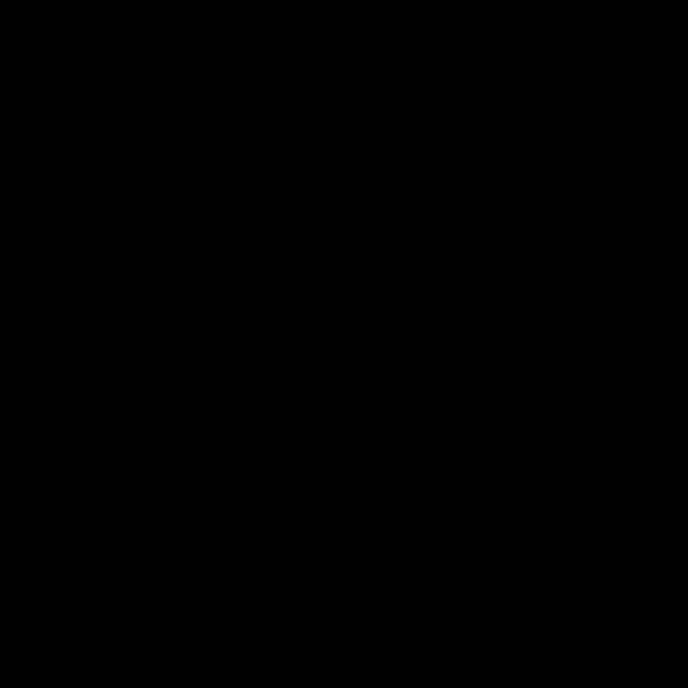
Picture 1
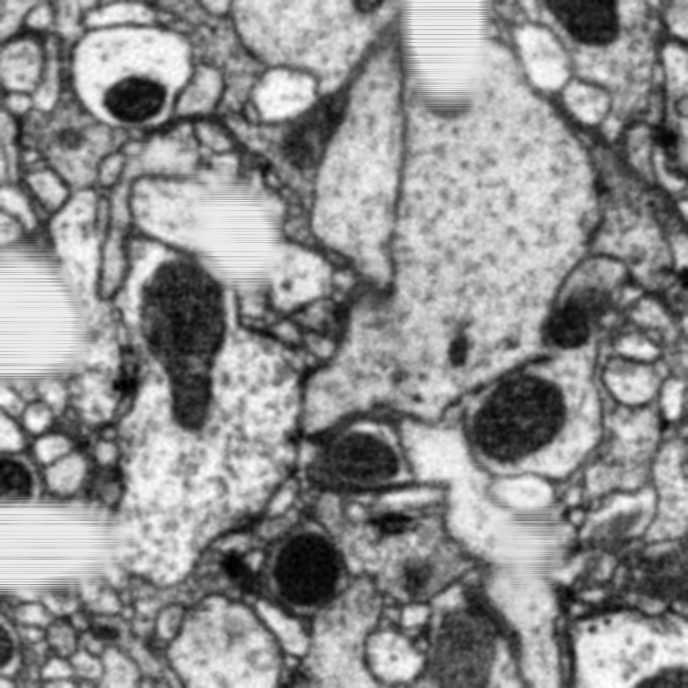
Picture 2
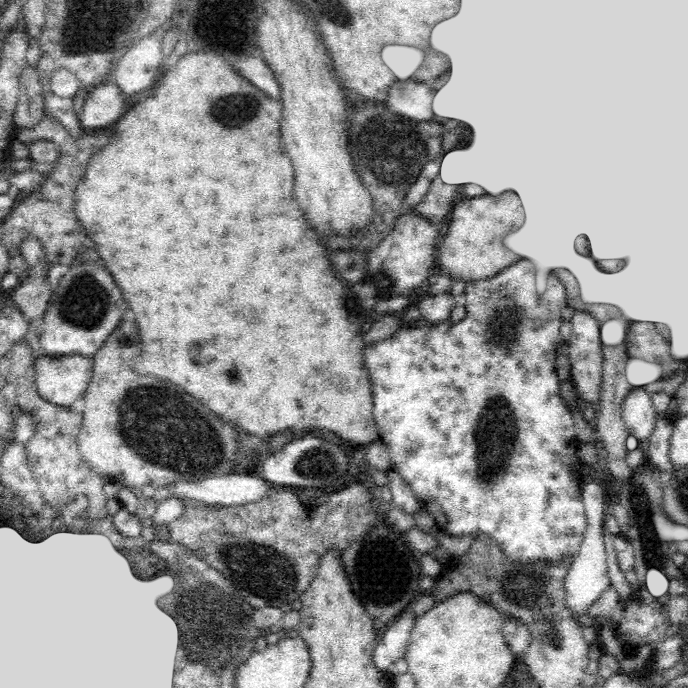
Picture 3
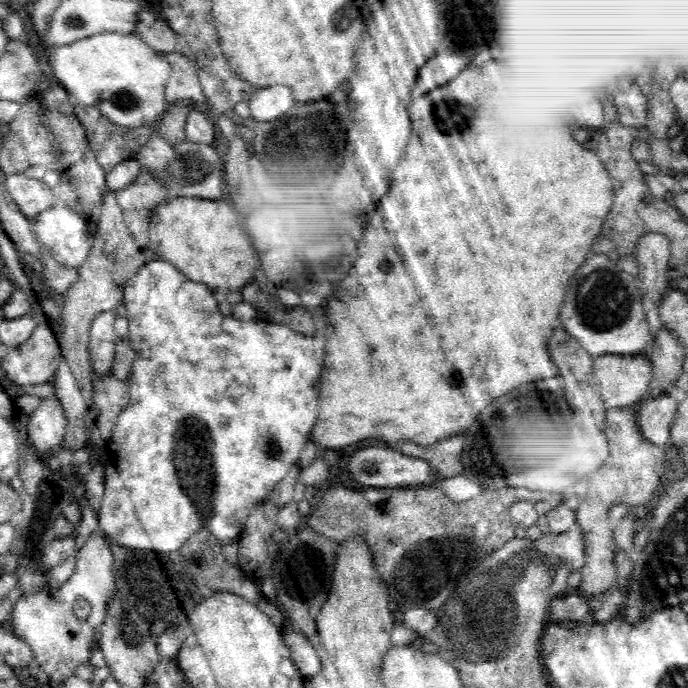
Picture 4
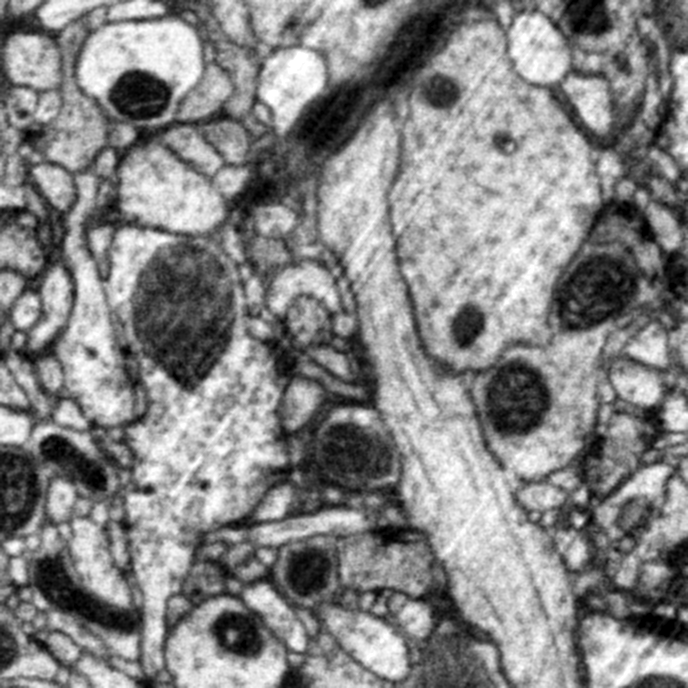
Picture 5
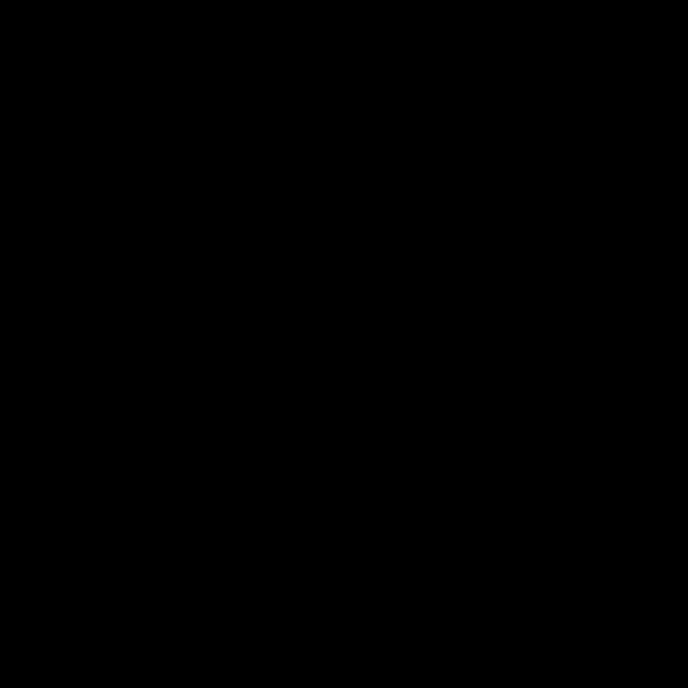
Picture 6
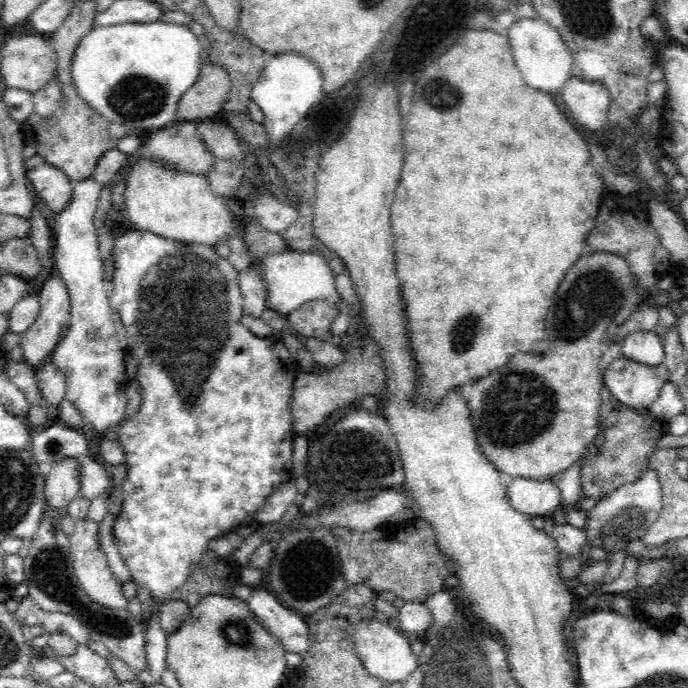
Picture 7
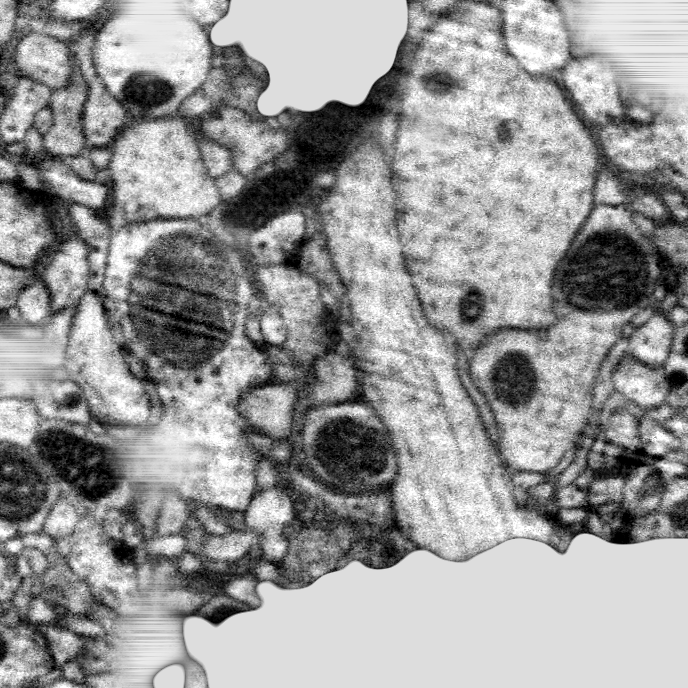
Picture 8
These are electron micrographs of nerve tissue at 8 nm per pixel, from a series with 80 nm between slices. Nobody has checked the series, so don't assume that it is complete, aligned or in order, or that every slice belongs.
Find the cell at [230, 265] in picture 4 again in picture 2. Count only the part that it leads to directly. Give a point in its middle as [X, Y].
[181, 212]

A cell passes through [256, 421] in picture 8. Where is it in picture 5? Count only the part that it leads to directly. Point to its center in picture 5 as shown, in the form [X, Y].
[303, 400]

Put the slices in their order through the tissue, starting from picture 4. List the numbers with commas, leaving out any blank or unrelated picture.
4, 3, 2, 7, 5, 8

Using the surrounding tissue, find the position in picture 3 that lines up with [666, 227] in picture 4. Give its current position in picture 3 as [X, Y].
[21, 227]

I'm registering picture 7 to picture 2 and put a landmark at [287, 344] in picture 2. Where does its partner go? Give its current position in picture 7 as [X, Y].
[287, 344]

